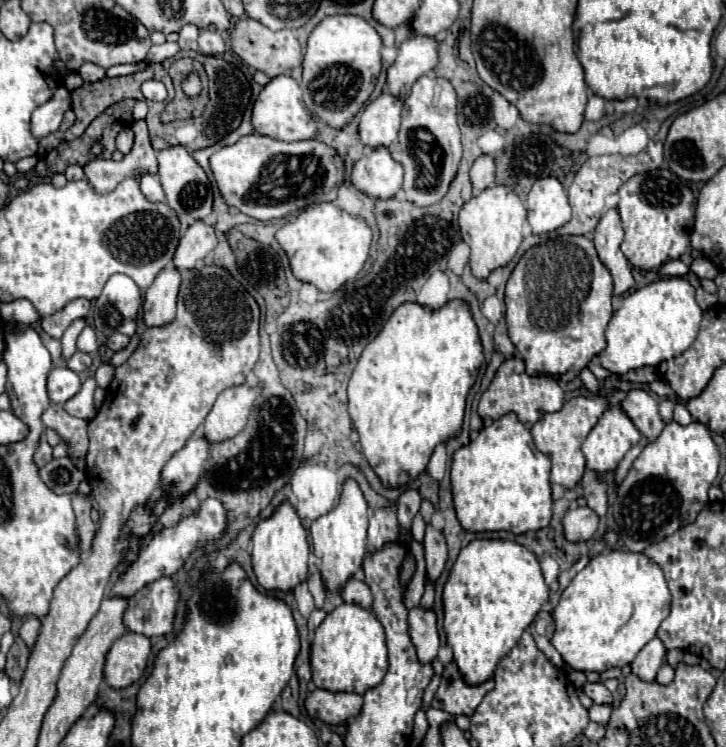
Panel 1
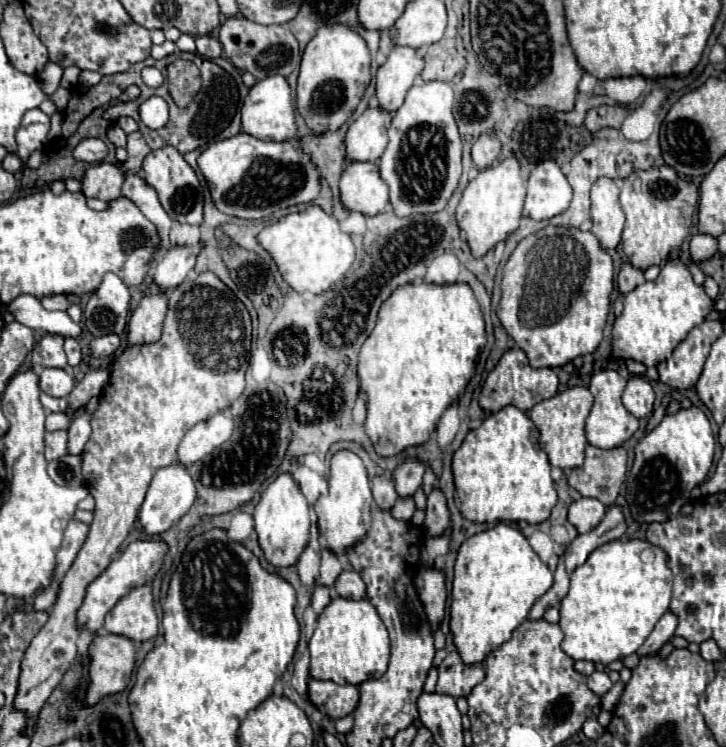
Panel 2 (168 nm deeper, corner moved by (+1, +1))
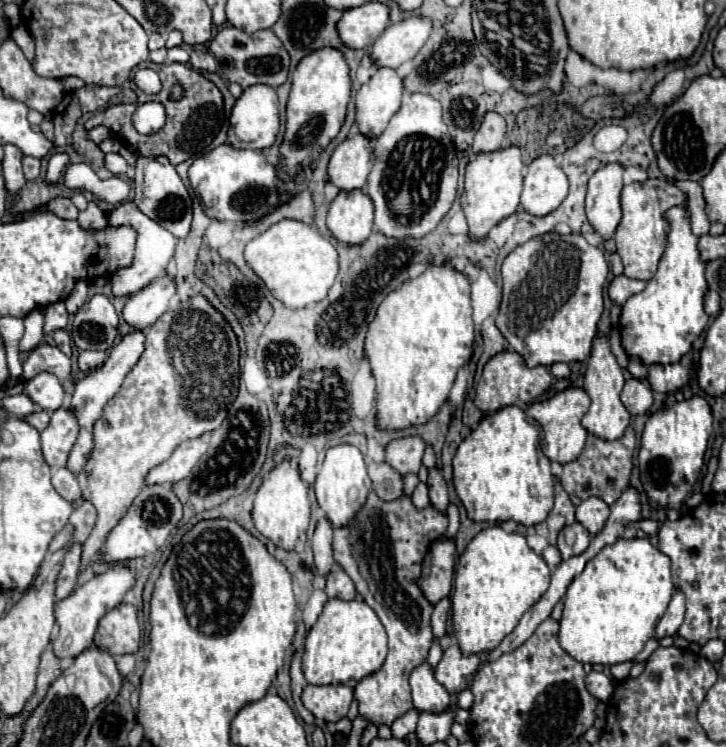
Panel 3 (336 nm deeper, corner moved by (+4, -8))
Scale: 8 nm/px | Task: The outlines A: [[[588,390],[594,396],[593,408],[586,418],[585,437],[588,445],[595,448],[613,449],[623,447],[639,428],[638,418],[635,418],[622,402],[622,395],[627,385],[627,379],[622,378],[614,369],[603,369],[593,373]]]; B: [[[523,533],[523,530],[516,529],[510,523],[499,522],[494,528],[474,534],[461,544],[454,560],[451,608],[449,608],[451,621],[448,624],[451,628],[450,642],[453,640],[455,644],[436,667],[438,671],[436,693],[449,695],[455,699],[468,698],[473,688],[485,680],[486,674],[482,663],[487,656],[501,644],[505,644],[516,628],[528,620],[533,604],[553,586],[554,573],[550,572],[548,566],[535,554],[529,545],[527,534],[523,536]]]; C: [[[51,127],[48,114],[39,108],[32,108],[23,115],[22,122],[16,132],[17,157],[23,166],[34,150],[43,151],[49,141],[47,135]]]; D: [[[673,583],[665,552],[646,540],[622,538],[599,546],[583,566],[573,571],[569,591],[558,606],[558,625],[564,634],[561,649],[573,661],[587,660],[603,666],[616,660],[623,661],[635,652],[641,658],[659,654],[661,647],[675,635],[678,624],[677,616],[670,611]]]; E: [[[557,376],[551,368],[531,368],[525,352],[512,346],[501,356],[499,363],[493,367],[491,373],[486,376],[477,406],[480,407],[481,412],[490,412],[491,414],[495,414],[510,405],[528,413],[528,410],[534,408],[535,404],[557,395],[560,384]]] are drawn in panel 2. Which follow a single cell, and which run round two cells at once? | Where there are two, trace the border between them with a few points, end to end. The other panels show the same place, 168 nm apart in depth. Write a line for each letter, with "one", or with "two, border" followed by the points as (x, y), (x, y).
A: one
B: two, border (453, 648), (465, 663), (481, 664)
C: one
D: two, border (669, 611), (656, 622), (637, 648), (637, 651)
E: one

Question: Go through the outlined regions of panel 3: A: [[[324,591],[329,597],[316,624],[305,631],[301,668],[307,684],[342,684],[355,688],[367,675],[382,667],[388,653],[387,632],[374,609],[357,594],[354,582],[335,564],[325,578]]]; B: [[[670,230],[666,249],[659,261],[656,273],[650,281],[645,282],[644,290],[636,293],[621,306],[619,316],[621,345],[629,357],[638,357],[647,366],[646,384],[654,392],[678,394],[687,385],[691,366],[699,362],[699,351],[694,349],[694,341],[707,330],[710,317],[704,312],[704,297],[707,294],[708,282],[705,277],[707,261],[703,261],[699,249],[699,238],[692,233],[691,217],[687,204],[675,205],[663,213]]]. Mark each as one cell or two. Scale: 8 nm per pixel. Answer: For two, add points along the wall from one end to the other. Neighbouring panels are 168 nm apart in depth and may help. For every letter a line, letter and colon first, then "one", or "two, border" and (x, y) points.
A: two, border (358, 595), (349, 600), (337, 597), (329, 598)
B: two, border (692, 347), (675, 363), (663, 365), (653, 363), (647, 366)

